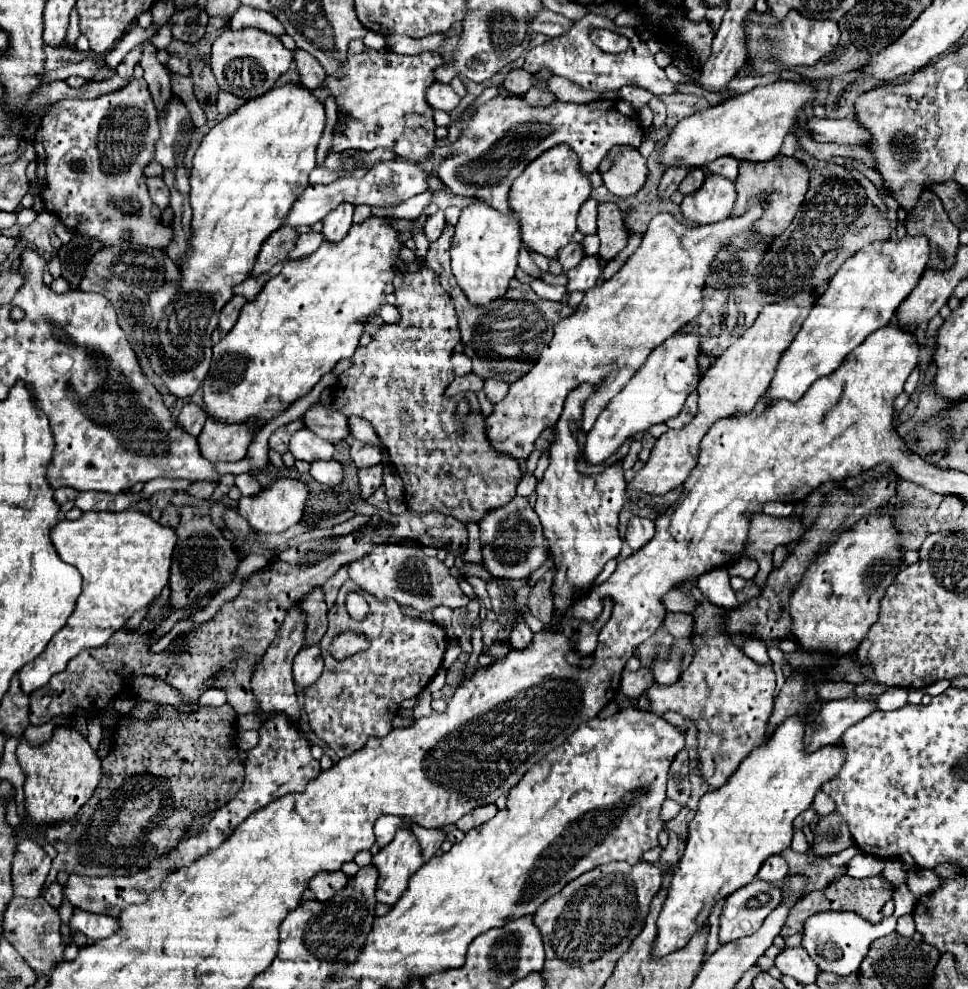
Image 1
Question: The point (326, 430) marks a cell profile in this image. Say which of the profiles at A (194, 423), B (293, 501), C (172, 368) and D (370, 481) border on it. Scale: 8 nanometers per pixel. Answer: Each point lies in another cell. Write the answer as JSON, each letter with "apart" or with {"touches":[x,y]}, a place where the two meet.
{"A":"apart","B":"apart","C":"apart","D":"apart"}

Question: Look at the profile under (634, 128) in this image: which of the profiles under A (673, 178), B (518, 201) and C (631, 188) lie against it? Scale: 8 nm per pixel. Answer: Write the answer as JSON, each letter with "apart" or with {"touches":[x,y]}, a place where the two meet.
{"A":"apart","B":{"touches":[538,157]},"C":{"touches":[616,146]}}

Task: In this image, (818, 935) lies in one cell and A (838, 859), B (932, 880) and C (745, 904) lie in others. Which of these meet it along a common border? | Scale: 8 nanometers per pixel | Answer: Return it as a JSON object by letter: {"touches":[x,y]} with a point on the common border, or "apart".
{"A":"apart","B":{"touches":[910,890]},"C":"apart"}

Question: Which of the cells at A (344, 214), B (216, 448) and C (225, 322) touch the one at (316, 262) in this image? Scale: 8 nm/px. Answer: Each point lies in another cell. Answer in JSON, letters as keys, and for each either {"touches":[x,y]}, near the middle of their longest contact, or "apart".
{"A":{"touches":[341,238]},"B":{"touches":[235,422]},"C":{"touches":[237,318]}}

